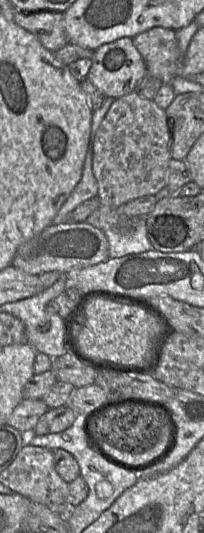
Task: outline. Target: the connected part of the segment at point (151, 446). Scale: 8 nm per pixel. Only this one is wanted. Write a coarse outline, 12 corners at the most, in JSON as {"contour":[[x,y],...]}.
{"contour":[[125,403],[90,418],[106,452],[132,465],[174,443],[166,413]]}

